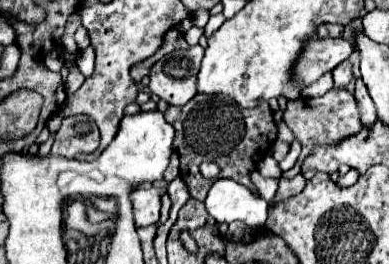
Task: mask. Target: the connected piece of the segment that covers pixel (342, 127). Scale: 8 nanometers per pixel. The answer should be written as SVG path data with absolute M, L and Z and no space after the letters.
M330 90L320 98L298 98L290 100L284 110L284 122L286 126L294 132L294 136L302 144L301 154L296 162L296 166L288 172L284 172L284 178L292 178L301 172L302 160L310 154L312 144L330 144L340 138L346 138L350 134L358 133L362 124L359 122L360 110L358 109L354 96L348 90Z

